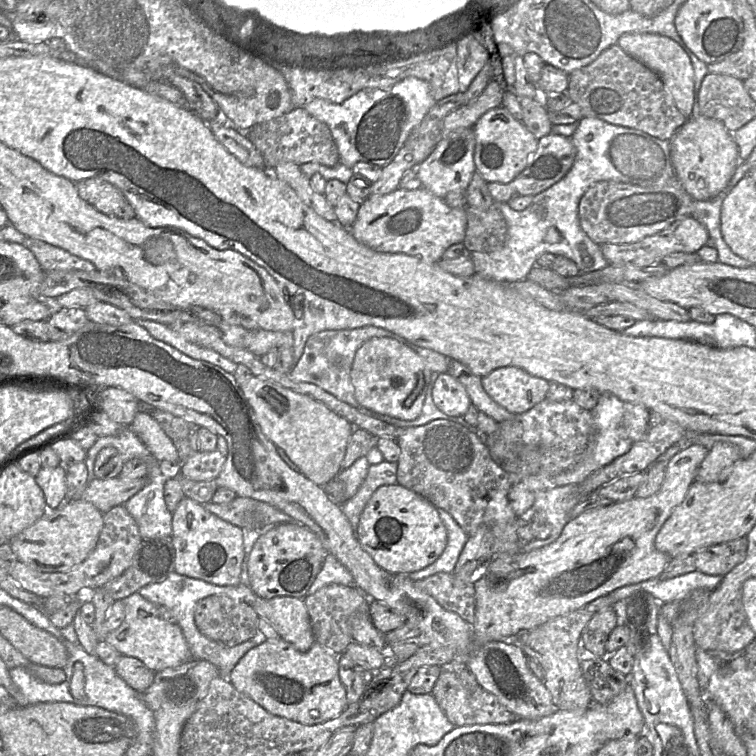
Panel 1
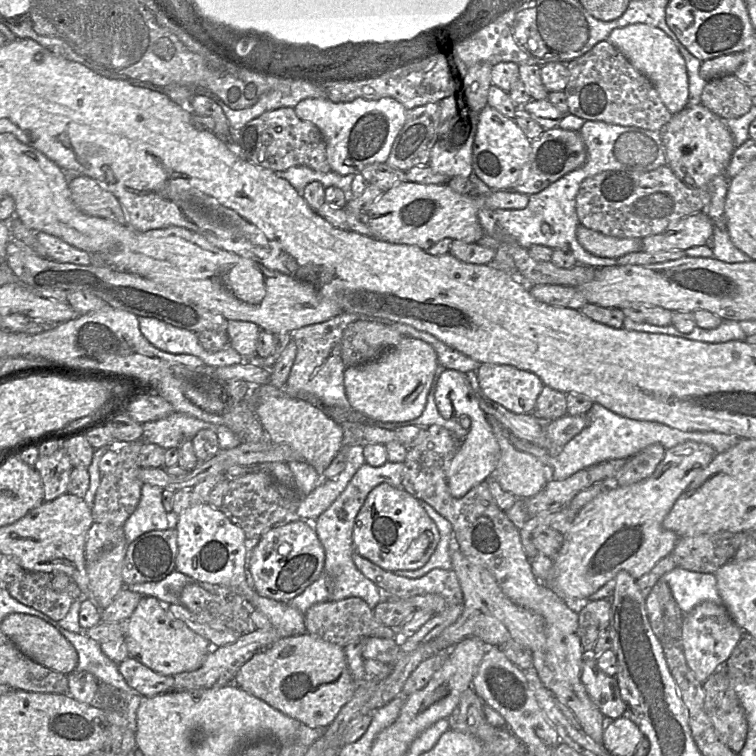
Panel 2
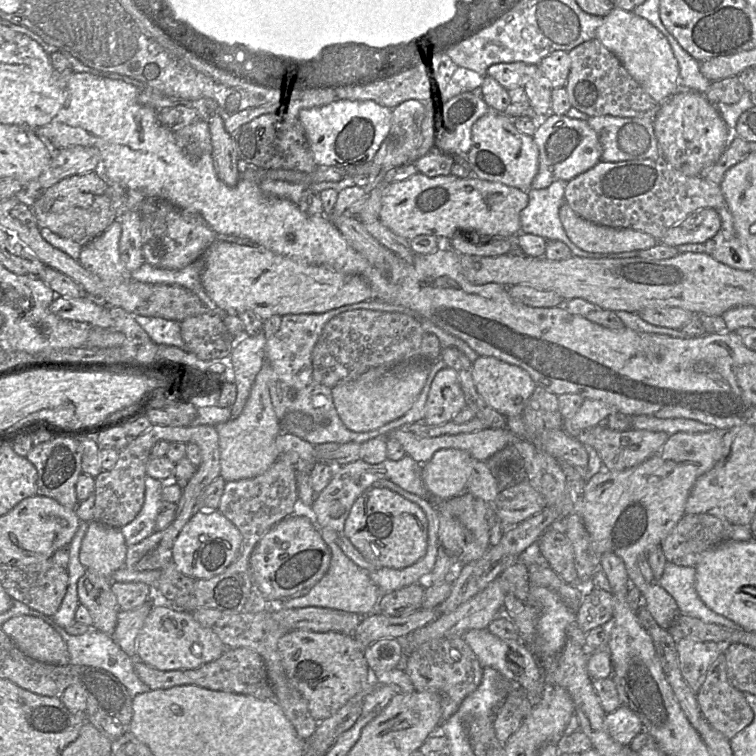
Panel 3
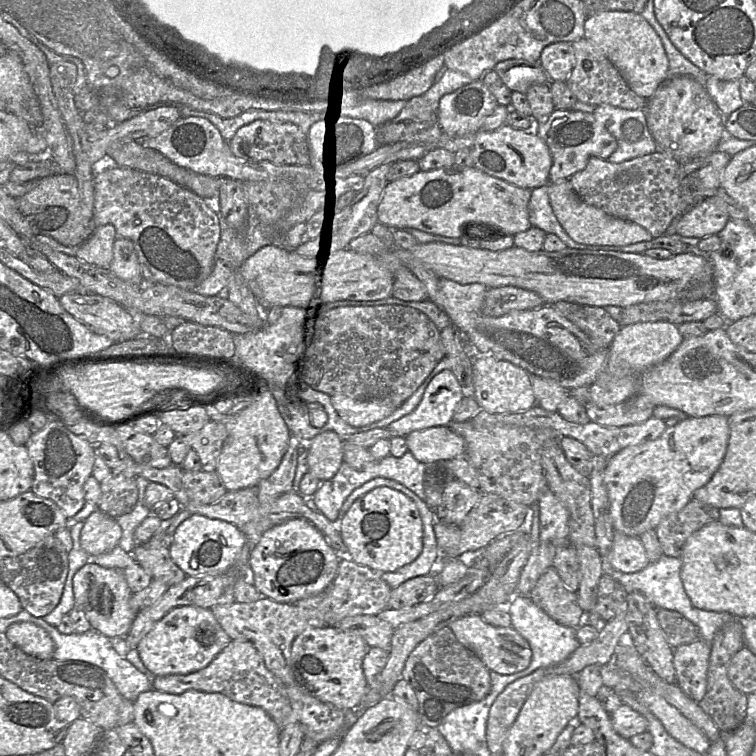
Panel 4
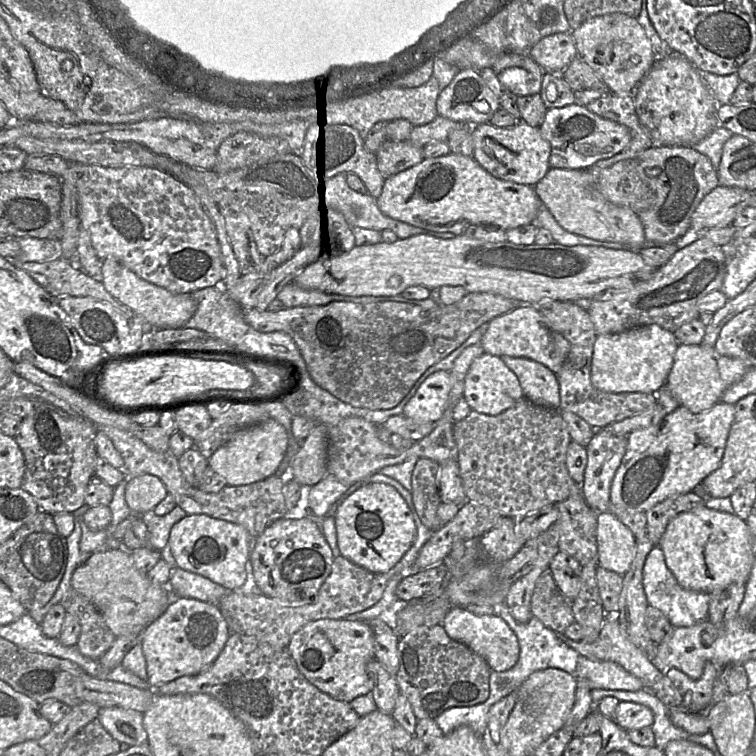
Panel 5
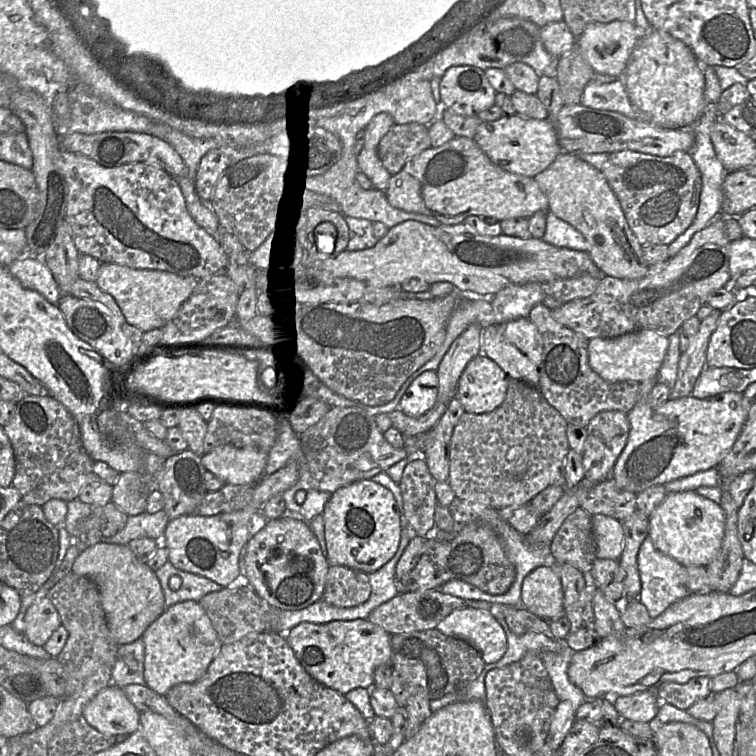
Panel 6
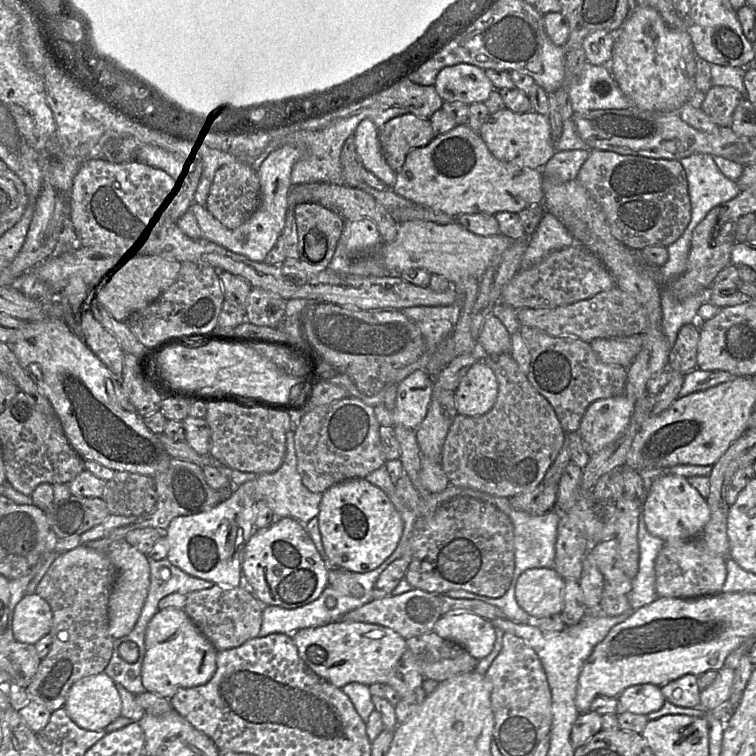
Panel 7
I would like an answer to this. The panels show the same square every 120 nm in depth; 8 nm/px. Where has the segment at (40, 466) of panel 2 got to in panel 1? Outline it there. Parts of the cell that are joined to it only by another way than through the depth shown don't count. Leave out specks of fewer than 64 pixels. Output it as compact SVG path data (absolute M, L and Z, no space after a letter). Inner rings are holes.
M41 467L36 475L36 482L42 489L49 510L59 508L66 500L65 467Z

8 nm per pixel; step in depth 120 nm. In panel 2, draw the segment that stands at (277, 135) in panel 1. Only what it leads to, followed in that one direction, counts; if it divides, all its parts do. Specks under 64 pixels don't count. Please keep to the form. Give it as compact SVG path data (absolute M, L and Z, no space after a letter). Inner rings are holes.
M293 108L266 112L239 131L231 129L230 144L240 157L274 172L282 172L294 166L306 166L322 173L332 171L321 131L314 124L299 119Z

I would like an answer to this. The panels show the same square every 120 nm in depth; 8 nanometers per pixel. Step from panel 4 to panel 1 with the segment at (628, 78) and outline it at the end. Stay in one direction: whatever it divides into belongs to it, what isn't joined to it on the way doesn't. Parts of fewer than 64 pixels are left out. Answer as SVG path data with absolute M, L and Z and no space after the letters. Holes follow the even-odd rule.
M624 34L617 45L659 75L678 110L689 118L694 102L694 68L685 51L673 39L656 34Z

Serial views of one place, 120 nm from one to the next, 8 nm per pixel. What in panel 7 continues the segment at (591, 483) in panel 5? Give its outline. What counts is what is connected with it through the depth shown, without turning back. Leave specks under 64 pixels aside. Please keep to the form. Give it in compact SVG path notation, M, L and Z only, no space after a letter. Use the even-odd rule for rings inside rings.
M625 393L594 401L585 411L579 434L585 452L592 455L616 439L629 425L635 401Z

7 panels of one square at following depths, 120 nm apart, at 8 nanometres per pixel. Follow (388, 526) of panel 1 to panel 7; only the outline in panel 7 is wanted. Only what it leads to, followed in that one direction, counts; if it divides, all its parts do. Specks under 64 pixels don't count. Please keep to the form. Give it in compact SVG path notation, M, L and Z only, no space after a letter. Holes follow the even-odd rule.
M366 479L339 483L323 493L319 531L330 568L367 573L380 566L396 549L403 521L390 498Z

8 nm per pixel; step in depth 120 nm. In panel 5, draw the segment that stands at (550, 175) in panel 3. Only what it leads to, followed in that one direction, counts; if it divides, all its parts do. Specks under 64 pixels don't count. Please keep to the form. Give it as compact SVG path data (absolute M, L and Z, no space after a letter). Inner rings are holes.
M577 103L548 109L543 123L538 128L551 146L551 168L590 169L598 161L623 151L631 141L631 134L626 126L602 118Z

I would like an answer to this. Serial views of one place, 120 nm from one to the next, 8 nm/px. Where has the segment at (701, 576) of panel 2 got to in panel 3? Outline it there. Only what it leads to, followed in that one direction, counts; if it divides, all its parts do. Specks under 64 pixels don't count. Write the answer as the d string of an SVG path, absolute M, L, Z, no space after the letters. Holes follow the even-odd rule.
M667 561L663 574L656 583L671 595L681 614L701 619L706 623L741 628L704 604L695 589L695 576L695 567L678 566Z

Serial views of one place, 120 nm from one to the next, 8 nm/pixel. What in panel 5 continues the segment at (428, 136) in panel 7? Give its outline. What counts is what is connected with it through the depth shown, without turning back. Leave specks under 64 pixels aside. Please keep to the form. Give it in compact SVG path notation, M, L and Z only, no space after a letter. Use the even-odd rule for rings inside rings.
M386 140L375 153L378 169L386 180L419 164L423 159L423 147L404 141Z

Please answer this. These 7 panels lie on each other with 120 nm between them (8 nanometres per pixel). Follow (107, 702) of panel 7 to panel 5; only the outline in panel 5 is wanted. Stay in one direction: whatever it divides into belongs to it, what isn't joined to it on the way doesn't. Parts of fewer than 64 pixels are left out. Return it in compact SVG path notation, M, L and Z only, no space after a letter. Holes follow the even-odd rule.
M121 707L99 709L97 720L118 742L121 751L129 746L147 744L148 736L143 726L143 714Z

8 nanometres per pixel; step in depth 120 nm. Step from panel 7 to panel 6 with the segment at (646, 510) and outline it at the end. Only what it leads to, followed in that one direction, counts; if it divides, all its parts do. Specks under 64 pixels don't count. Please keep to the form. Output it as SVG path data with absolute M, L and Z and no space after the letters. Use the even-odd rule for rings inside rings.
M697 491L668 493L648 519L649 537L655 548L684 567L709 564L718 553L724 538L724 510Z

